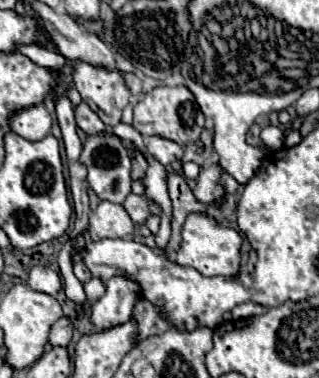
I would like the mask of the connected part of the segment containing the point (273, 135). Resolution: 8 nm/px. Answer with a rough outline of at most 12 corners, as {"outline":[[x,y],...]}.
{"outline":[[267,126],[261,132],[263,144],[271,150],[283,146],[281,128]]}

